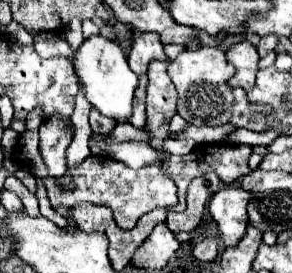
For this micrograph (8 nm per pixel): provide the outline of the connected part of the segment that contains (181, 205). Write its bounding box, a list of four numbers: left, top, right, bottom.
[162,143,252,211]

